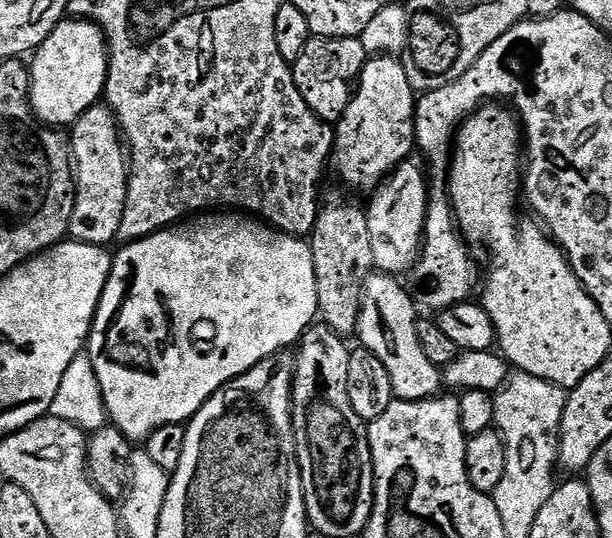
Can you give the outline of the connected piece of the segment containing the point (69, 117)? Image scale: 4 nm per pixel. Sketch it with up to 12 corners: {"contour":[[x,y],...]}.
{"contour":[[64,18],[33,53],[31,109],[74,125],[107,86],[107,37]]}

